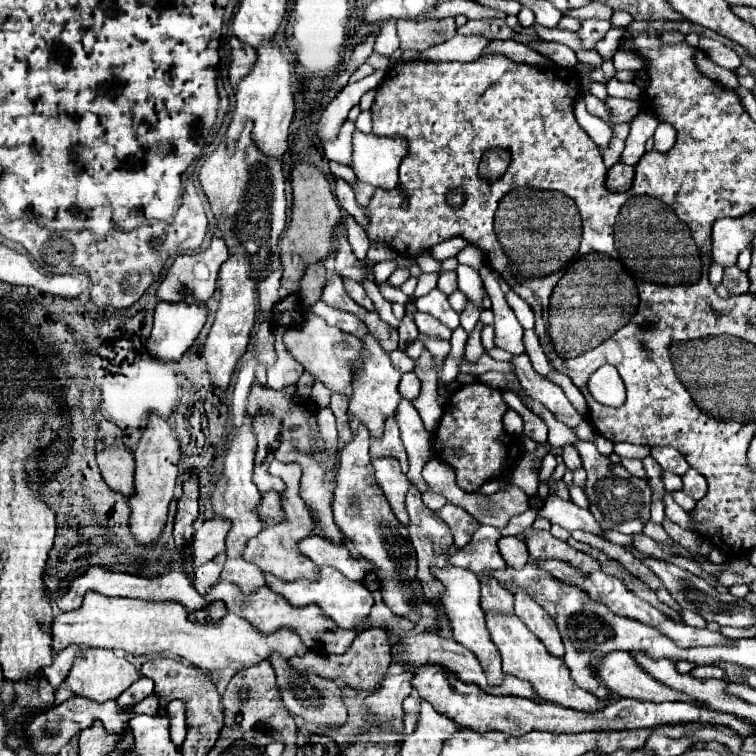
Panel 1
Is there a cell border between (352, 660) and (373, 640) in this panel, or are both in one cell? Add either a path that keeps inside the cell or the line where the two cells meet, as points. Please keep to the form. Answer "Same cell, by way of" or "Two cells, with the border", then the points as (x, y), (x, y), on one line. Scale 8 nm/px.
Same cell, by way of (361, 649)

